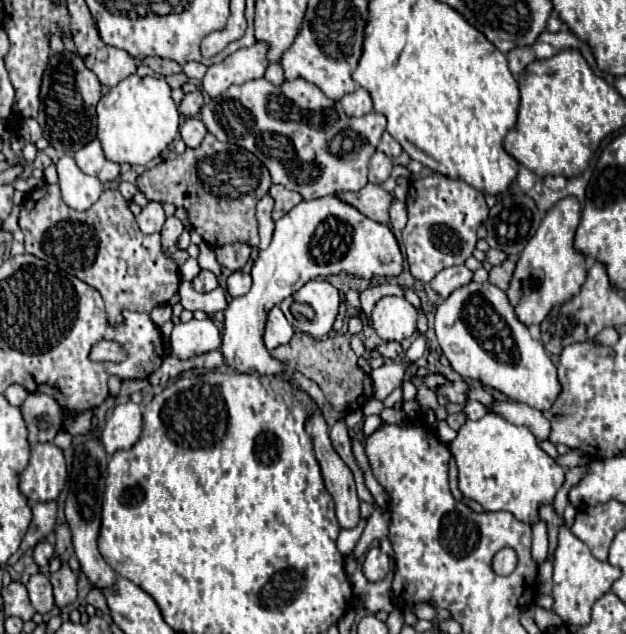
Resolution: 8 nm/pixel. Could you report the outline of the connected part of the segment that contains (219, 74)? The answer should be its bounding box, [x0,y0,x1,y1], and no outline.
[201,42,269,98]

